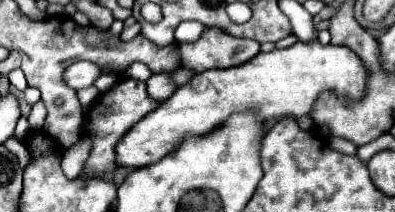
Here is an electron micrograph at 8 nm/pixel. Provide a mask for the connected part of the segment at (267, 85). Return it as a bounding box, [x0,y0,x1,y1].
[116,40,370,168]

